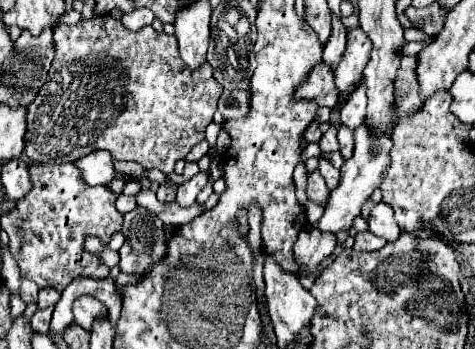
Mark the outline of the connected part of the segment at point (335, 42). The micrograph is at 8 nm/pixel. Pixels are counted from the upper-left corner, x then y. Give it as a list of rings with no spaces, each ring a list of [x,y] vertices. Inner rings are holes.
[[[332,17],[332,35],[328,39],[328,43],[324,45],[324,57],[322,61],[328,63],[328,67],[336,67],[336,63],[340,63],[340,55],[344,55],[344,47],[348,41],[348,29],[340,23],[340,17]]]

